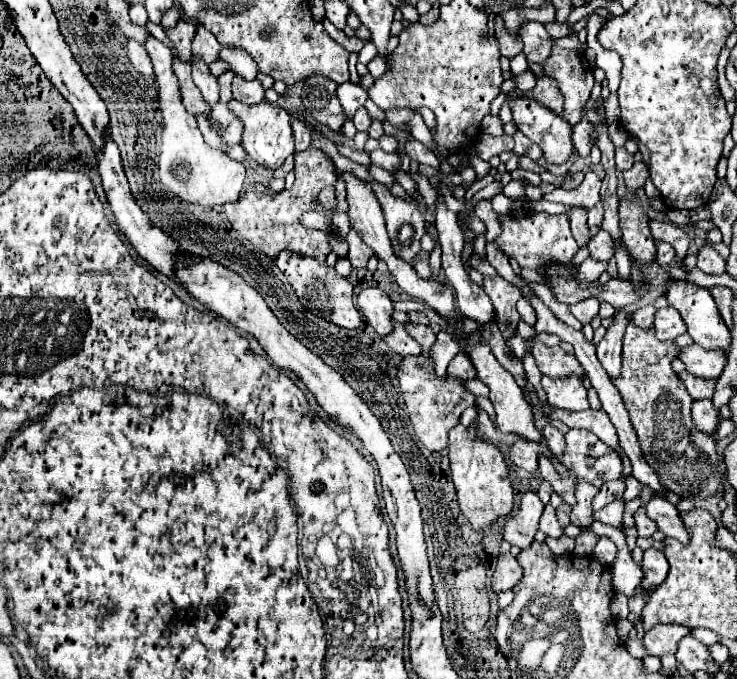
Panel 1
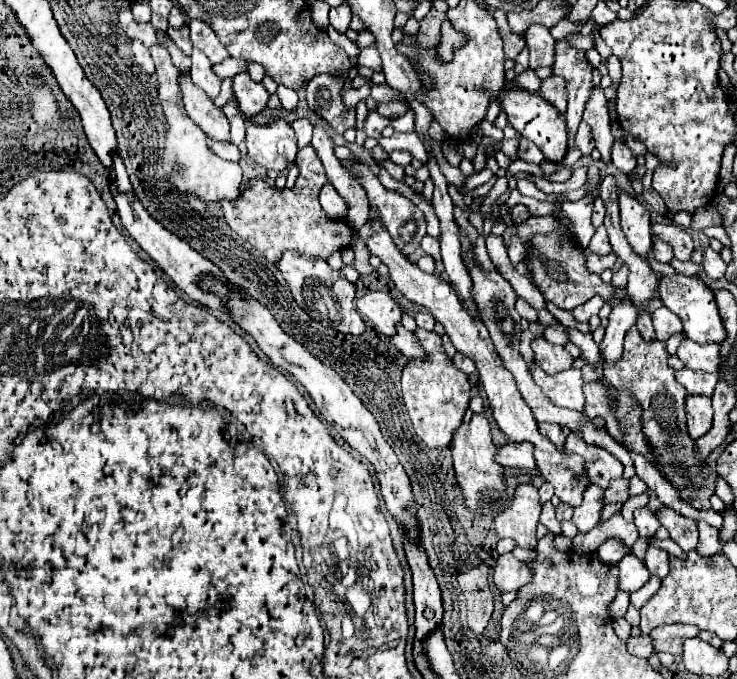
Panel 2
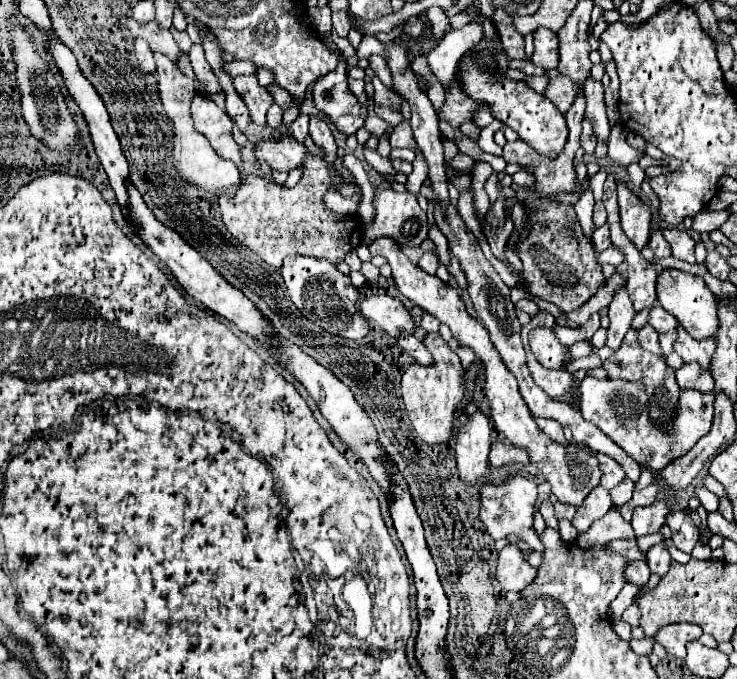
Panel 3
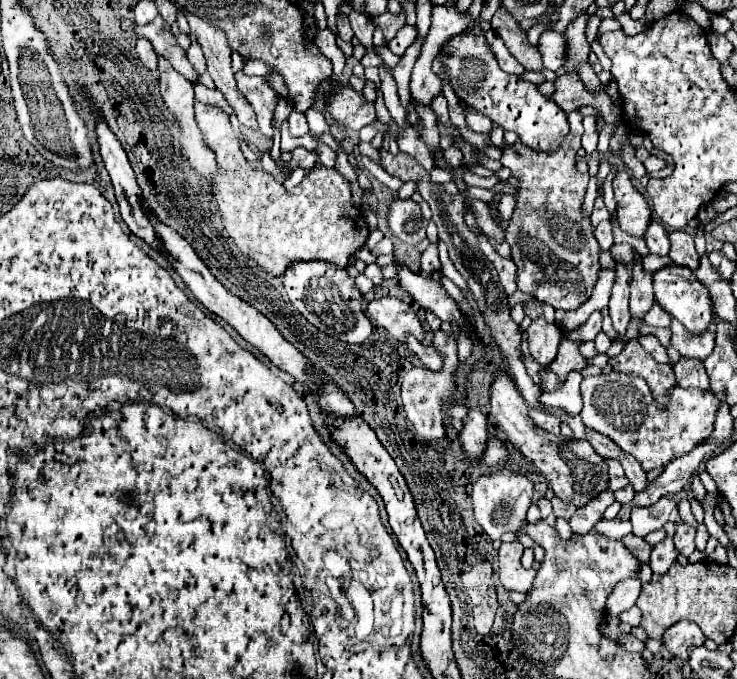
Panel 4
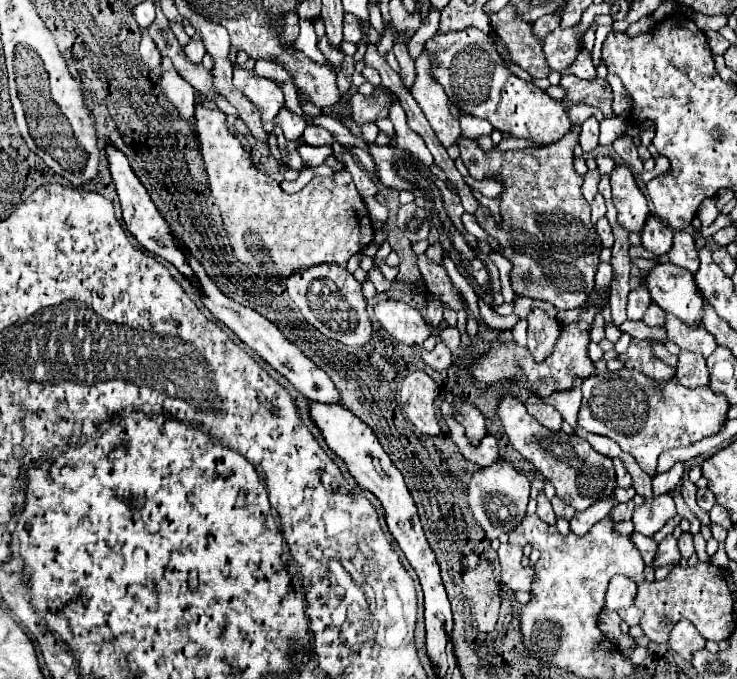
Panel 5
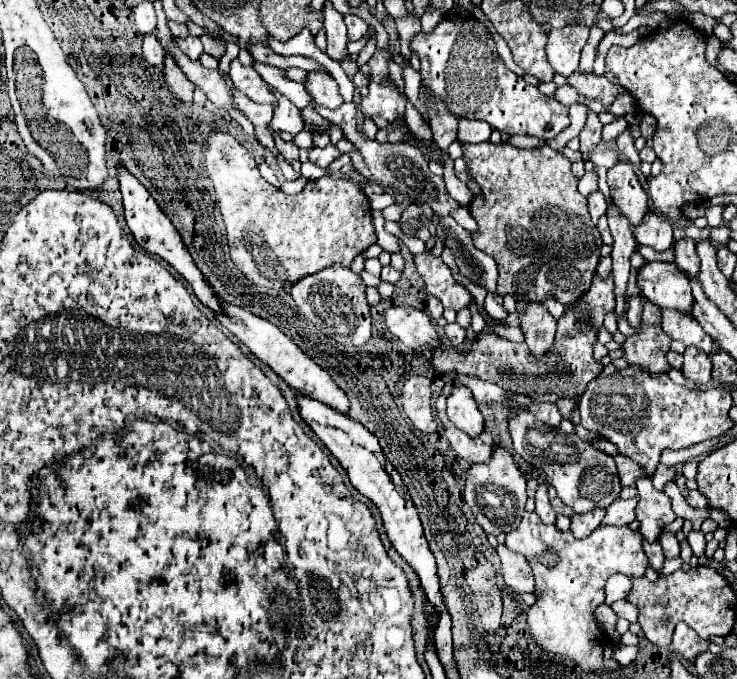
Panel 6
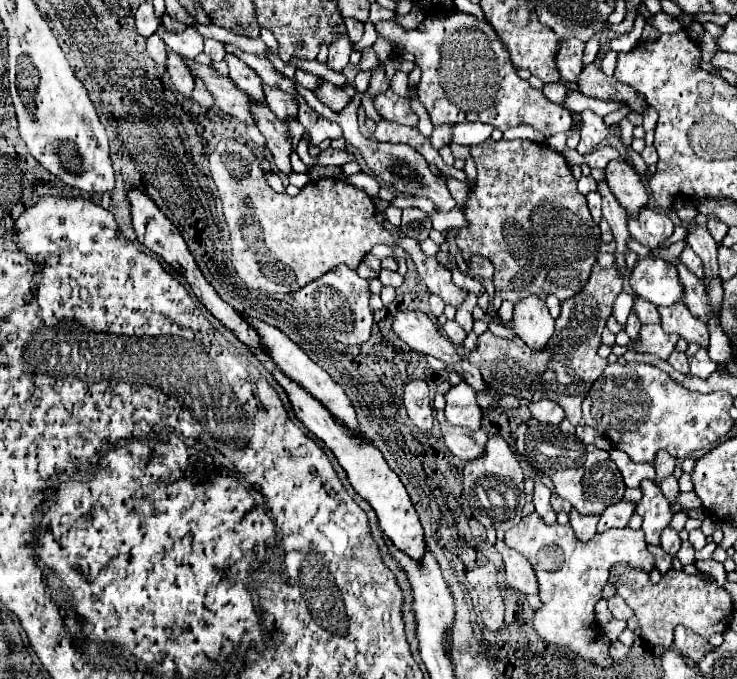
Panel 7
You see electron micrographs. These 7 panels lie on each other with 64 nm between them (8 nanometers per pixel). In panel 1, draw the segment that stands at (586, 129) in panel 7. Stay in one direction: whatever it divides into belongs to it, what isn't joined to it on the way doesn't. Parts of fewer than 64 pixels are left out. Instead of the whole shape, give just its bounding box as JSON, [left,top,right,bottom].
[572,118,592,156]

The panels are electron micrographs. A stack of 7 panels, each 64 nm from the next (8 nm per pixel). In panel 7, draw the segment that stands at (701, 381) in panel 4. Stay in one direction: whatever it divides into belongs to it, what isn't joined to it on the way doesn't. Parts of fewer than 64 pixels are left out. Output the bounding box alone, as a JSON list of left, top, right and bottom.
[686,344,716,378]

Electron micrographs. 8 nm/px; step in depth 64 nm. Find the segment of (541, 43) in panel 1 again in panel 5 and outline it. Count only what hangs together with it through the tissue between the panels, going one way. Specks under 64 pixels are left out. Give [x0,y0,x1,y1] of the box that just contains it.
[542,2,611,70]

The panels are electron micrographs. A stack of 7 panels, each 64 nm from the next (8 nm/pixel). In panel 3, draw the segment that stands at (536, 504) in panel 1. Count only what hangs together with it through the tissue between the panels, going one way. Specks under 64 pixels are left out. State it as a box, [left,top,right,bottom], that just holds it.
[480,476,542,550]

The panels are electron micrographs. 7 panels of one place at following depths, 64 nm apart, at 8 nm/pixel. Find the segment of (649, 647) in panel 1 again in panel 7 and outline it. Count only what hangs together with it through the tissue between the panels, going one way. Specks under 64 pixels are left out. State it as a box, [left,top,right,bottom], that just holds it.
[674,626,708,662]

